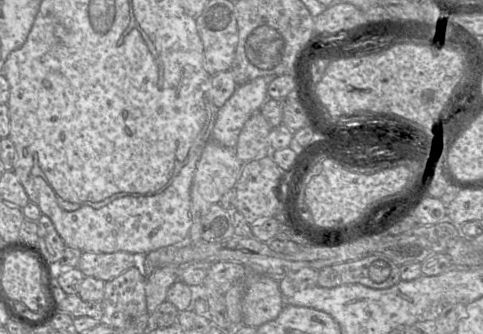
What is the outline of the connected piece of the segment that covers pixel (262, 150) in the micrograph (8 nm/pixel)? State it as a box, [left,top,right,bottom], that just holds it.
[235,111,272,164]

